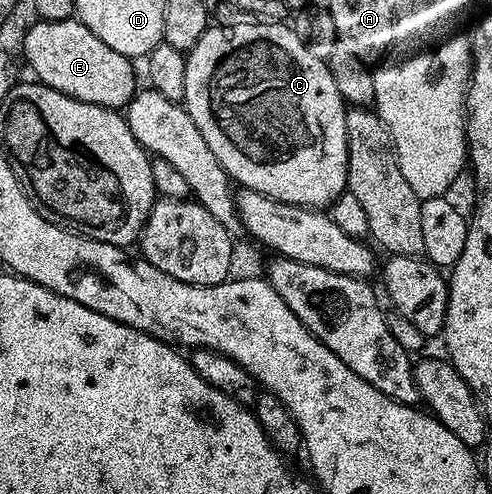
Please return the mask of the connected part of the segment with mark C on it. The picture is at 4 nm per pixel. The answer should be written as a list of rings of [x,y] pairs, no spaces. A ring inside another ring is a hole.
[[[238,21],[231,27],[207,27],[205,33],[196,41],[194,48],[186,55],[184,69],[184,106],[186,112],[196,121],[196,129],[208,141],[208,149],[216,156],[216,161],[231,177],[239,188],[255,190],[256,193],[266,194],[268,198],[280,202],[291,203],[294,206],[311,207],[315,209],[329,208],[331,203],[340,198],[347,190],[348,177],[348,129],[346,128],[346,113],[348,104],[340,97],[340,89],[336,89],[336,81],[332,81],[329,62],[316,53],[308,53],[308,45],[296,37],[293,26],[282,21]]]

